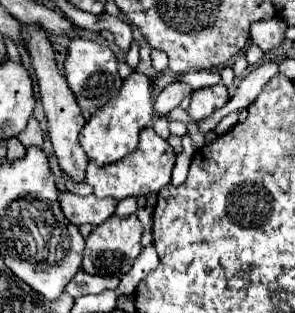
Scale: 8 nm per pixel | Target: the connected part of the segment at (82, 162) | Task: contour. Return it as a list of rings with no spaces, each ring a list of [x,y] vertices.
[[[24,26],[26,28],[26,36],[28,36],[28,52],[32,58],[32,66],[36,70],[36,80],[38,80],[38,88],[40,88],[40,100],[48,118],[48,134],[54,146],[54,154],[58,158],[58,164],[62,168],[64,174],[70,176],[72,182],[84,182],[84,172],[88,166],[88,156],[84,156],[84,150],[80,148],[78,136],[86,124],[80,106],[76,104],[76,98],[72,96],[72,90],[68,88],[68,82],[64,80],[64,76],[60,74],[58,66],[56,66],[56,54],[54,54],[54,46],[52,42],[44,36],[42,30],[34,28],[34,26]]]

